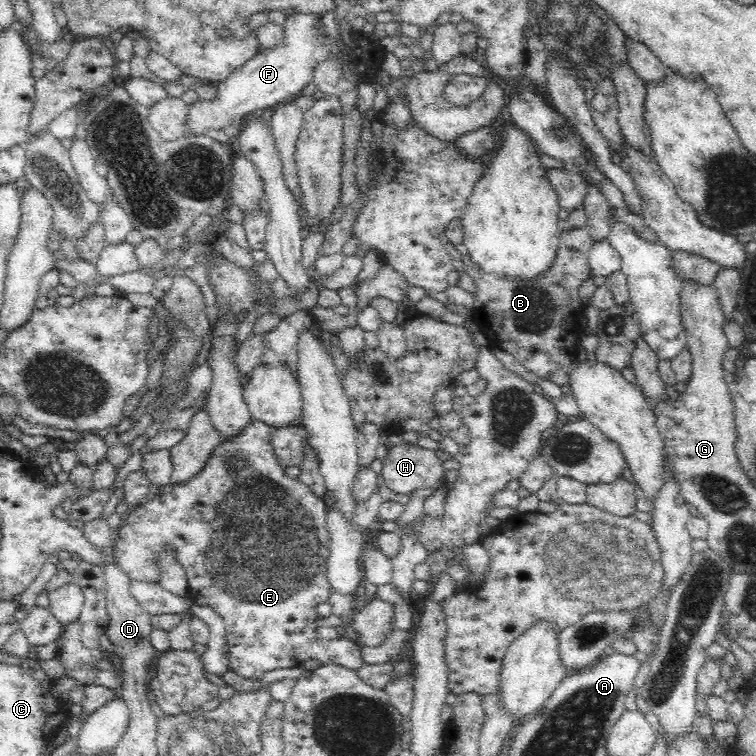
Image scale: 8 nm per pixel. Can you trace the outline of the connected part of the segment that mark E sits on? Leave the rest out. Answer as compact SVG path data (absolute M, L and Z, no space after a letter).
M251 420L249 421L249 424L238 434L238 435L232 435L230 438L221 438L221 442L218 444L218 446L212 448L212 452L210 452L210 458L208 458L206 465L204 466L203 470L200 470L196 476L192 476L191 480L188 480L188 482L184 482L183 484L179 483L172 483L170 485L170 491L160 493L158 496L152 498L150 502L146 502L146 504L138 505L136 507L131 507L123 516L123 522L120 528L117 528L117 537L115 538L115 545L113 546L114 550L114 557L116 558L116 561L121 566L121 569L128 575L128 578L131 581L144 581L147 583L158 583L161 577L161 573L158 572L158 564L157 560L159 556L166 551L166 553L174 553L174 559L180 563L180 567L184 569L184 572L186 572L186 581L188 581L188 590L187 590L187 596L189 596L192 599L192 602L196 605L200 606L208 606L214 610L214 612L218 613L218 615L223 619L226 633L227 633L227 658L229 661L229 670L232 672L235 672L237 675L240 675L244 678L250 678L250 680L259 680L260 677L264 676L266 672L271 672L272 670L277 670L278 668L293 668L293 667L301 667L302 662L307 662L308 660L316 659L320 661L320 665L326 665L329 663L333 663L336 665L340 665L340 667L344 667L346 669L356 671L358 668L361 668L363 666L363 660L360 653L360 646L356 641L353 639L349 641L333 641L330 642L328 640L318 640L316 638L316 612L314 612L314 606L316 604L320 604L320 602L327 602L330 601L330 598L328 598L329 593L332 591L330 590L329 582L327 579L327 570L326 570L326 561L328 558L328 546L330 541L330 535L328 535L328 531L326 531L326 515L327 515L327 509L328 506L325 505L323 500L320 500L320 498L317 498L310 492L310 489L303 483L300 482L299 479L292 478L291 476L288 476L285 473L286 466L281 466L279 463L279 458L275 455L275 448L271 446L271 436L273 434L276 434L278 432L278 429L275 427L268 427L265 423L262 423L262 421L256 421Z

